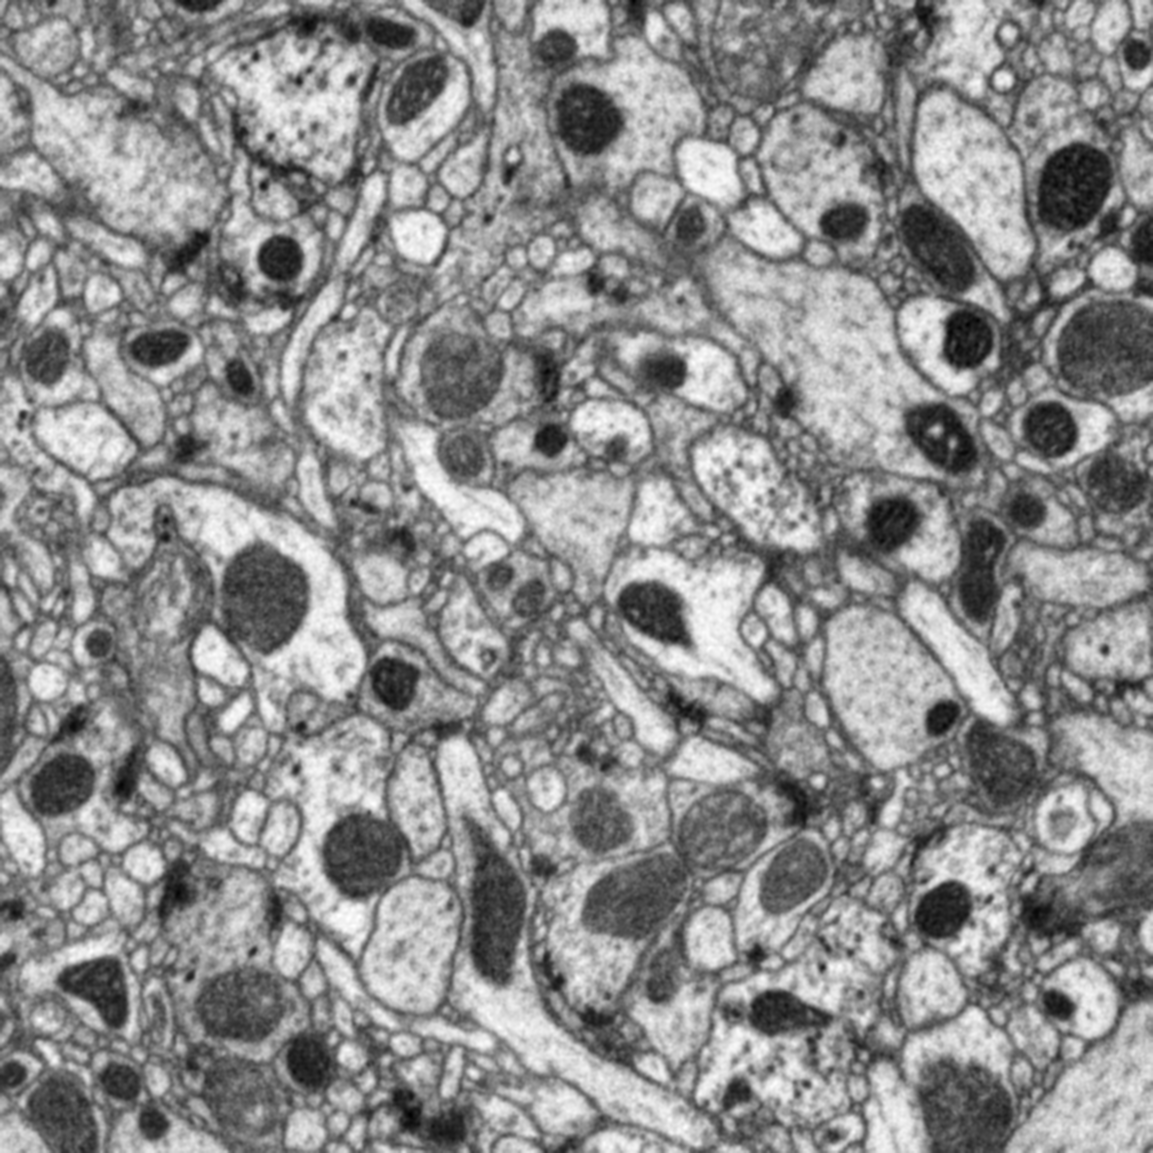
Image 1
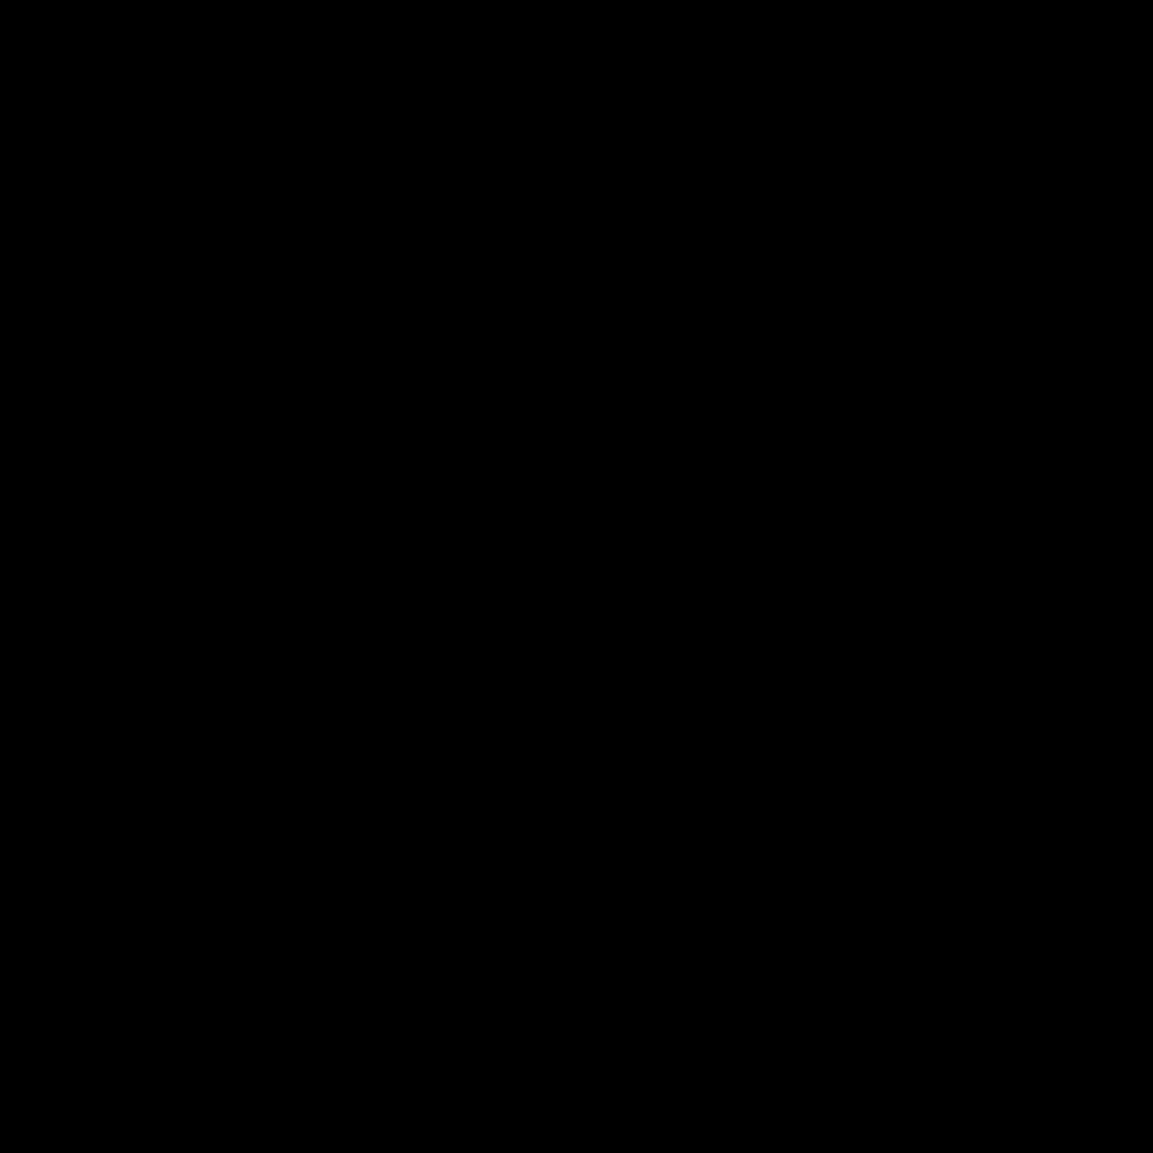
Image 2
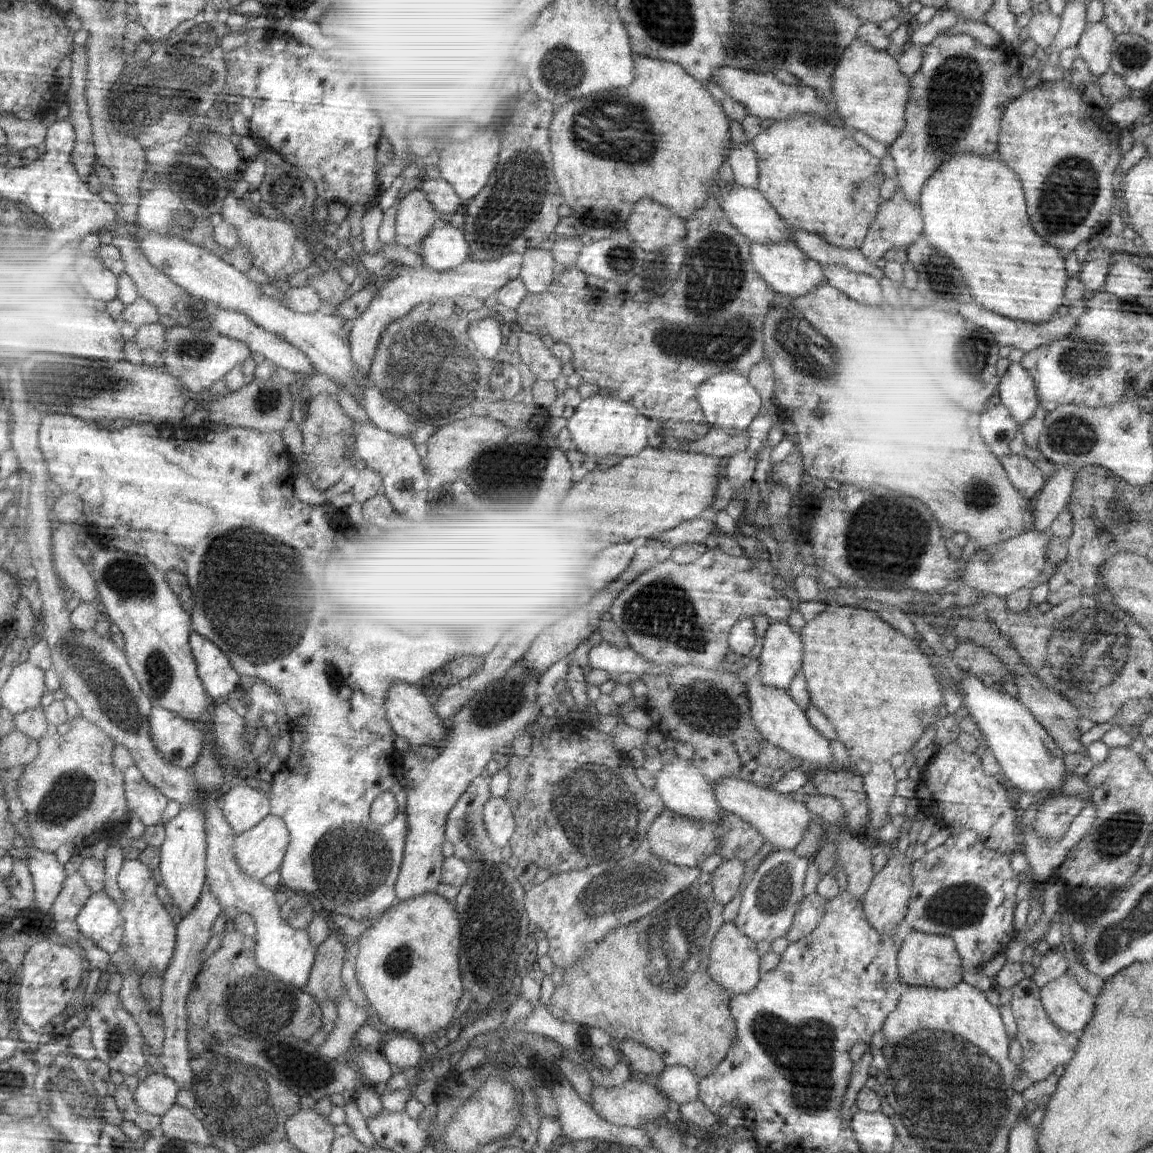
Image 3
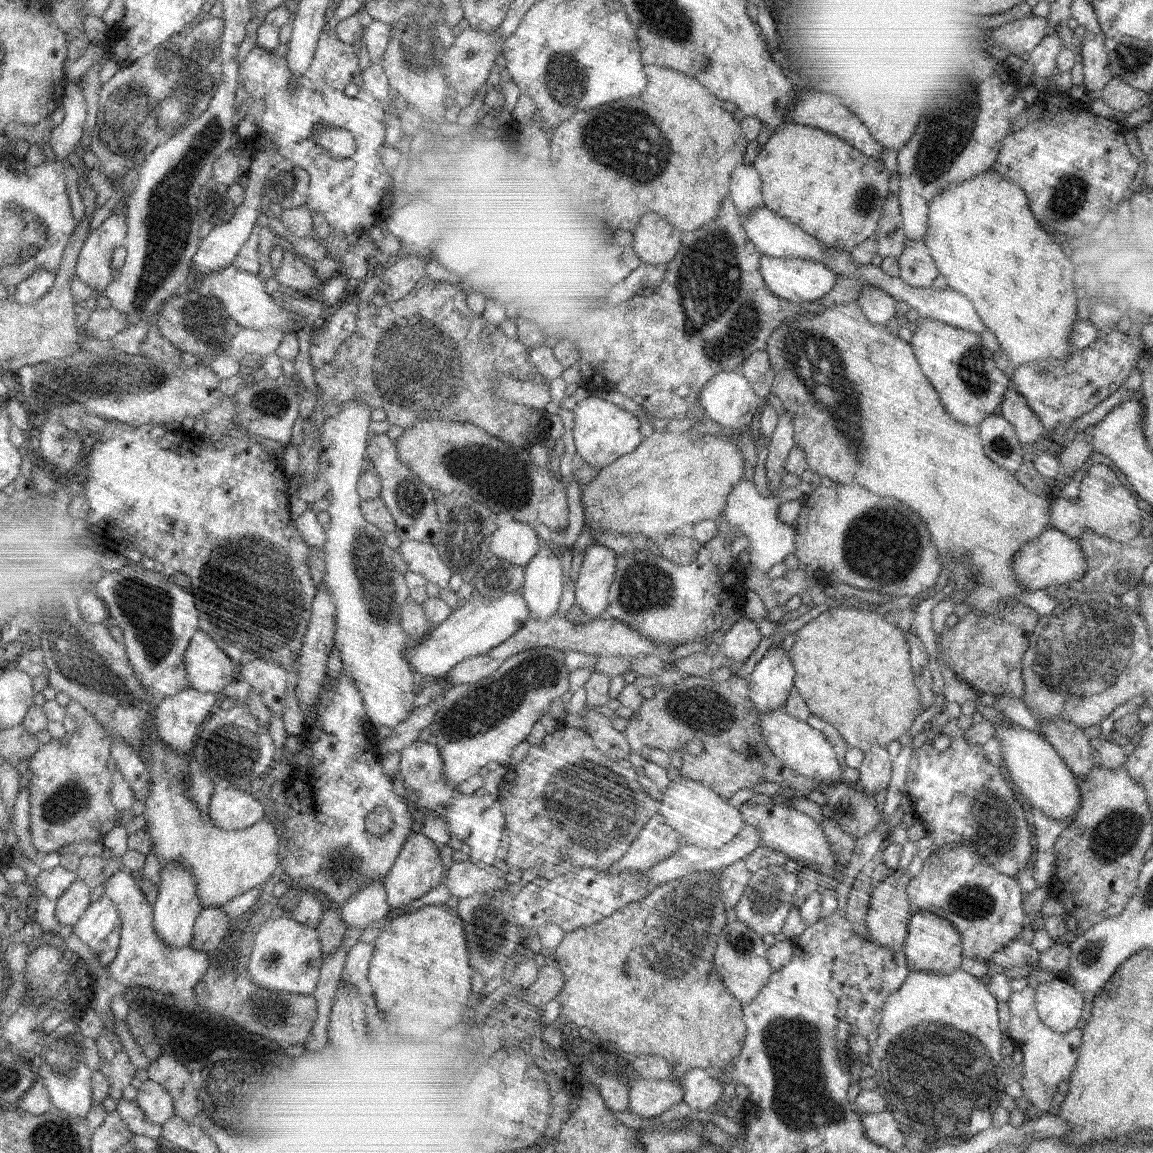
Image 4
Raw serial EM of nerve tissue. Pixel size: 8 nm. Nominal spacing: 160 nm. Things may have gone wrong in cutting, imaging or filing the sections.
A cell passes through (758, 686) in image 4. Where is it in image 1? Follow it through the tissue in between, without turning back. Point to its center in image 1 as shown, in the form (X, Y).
(774, 605)

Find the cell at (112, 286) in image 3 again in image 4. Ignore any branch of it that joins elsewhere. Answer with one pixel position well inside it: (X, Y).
(95, 270)

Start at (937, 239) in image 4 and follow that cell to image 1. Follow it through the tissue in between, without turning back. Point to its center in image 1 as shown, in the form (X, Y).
(961, 160)

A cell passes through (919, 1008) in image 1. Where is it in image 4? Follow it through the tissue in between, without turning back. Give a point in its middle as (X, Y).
(932, 946)

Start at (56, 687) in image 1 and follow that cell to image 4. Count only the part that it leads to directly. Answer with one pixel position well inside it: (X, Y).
(12, 697)

